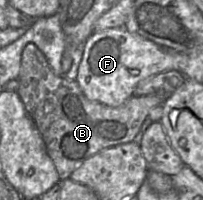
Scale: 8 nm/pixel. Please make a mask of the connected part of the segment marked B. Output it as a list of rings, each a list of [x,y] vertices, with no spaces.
[[[28,43],[23,49],[18,82],[17,93],[44,140],[60,180],[69,179],[74,170],[99,151],[133,141],[149,111],[162,105],[167,98],[158,95],[132,96],[119,107],[91,101],[76,80],[57,76],[45,55],[33,43]]]

